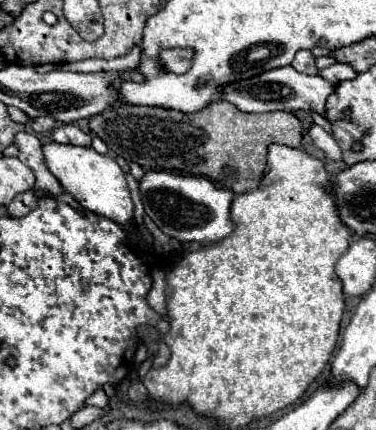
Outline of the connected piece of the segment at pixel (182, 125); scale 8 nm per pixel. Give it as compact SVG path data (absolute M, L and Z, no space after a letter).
M213 100L207 108L185 114L157 106L117 104L89 120L89 128L107 148L137 162L145 170L169 170L189 176L203 176L233 194L251 192L261 184L267 146L277 142L285 146L301 146L301 122L291 112L245 114L225 100Z

